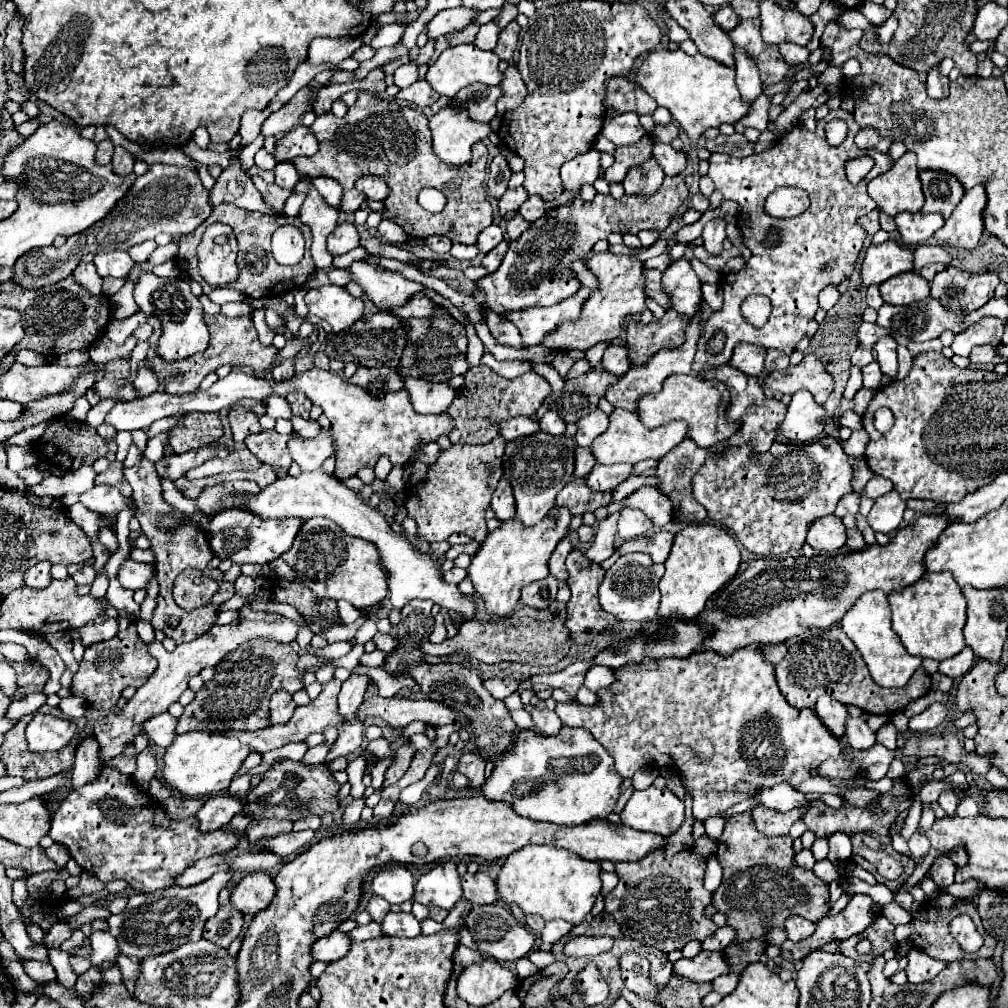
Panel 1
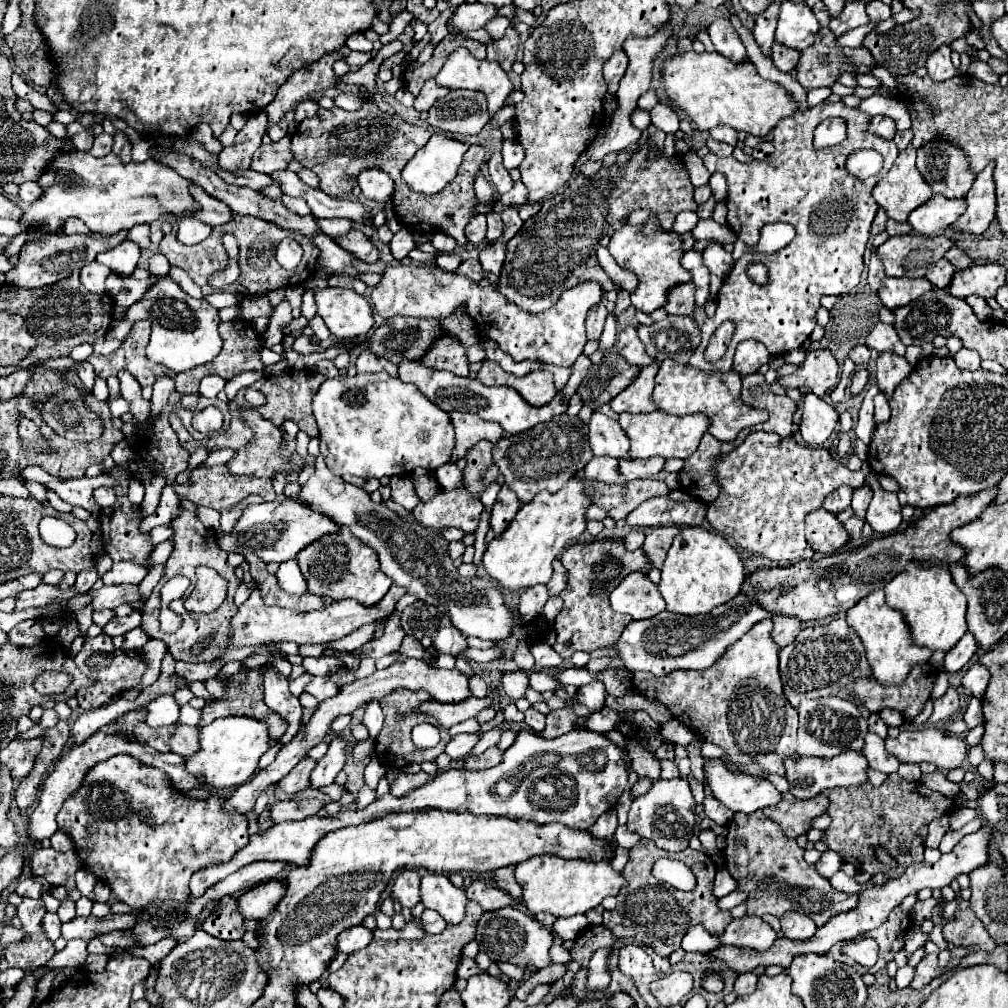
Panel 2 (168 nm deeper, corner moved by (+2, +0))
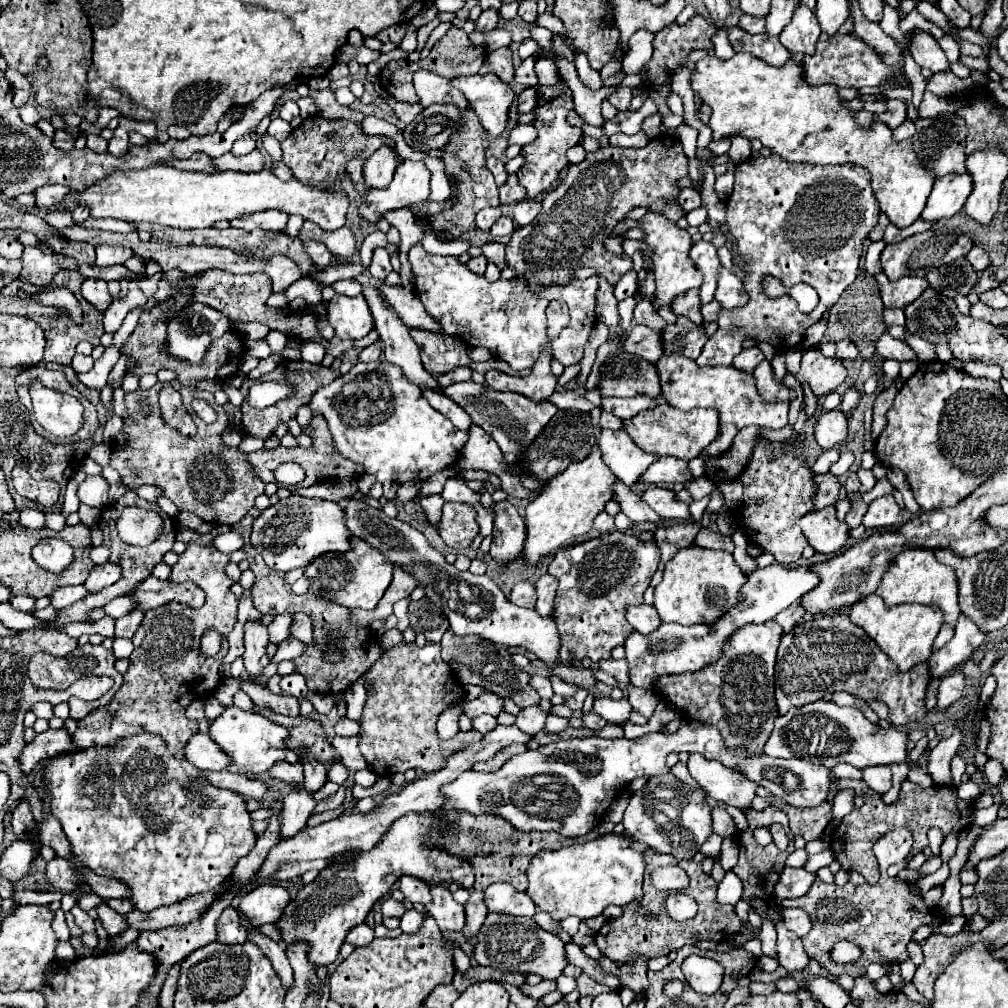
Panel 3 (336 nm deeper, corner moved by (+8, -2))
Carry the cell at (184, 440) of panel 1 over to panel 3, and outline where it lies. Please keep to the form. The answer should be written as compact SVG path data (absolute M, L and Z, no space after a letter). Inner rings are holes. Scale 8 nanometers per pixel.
M176 380L174 388L182 396L186 396L186 408L190 408L190 402L194 398L204 398L204 400L208 400L210 406L214 406L214 410L218 414L214 424L204 424L202 420L196 420L198 432L194 436L186 438L184 434L180 434L176 428L170 428L162 420L162 414L158 410L158 392L162 386L164 386L162 382L156 382L156 386L150 390L134 390L124 396L124 406L126 406L126 410L122 414L124 428L114 438L110 466L120 474L124 486L128 486L132 490L138 490L142 484L160 486L160 488L164 488L166 498L170 498L180 510L192 512L198 518L202 518L204 522L210 522L210 524L240 522L248 514L248 510L254 506L254 500L260 494L264 494L264 482L254 474L254 468L248 462L246 454L242 454L238 448L230 448L222 442L222 432L230 426L224 408L214 402L214 394L182 386ZM142 396L146 396L148 402L152 404L152 414L148 418L138 414L138 400ZM146 438L148 438L148 442L144 442ZM164 448L168 448L168 460L154 464L156 452L160 452L160 456L164 456ZM172 448L176 448L176 450L172 452ZM210 448L220 448L220 456L216 450L210 450Z

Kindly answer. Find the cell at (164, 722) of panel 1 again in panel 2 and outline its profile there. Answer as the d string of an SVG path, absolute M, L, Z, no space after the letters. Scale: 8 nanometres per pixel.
M176 724L174 732L168 738L168 746L170 746L170 752L174 754L180 754L180 756L192 754L194 750L198 750L198 728Z

